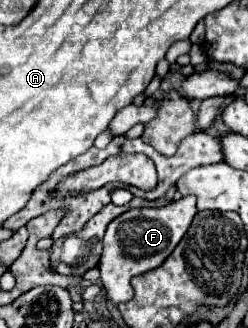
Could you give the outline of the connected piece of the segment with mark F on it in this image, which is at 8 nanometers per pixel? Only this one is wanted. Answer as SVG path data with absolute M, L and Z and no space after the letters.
M189 195L159 209L129 209L123 215L115 217L107 227L103 239L103 253L99 261L105 299L115 305L131 301L133 299L131 279L135 275L143 275L159 267L183 239L195 215L197 215L195 197Z

